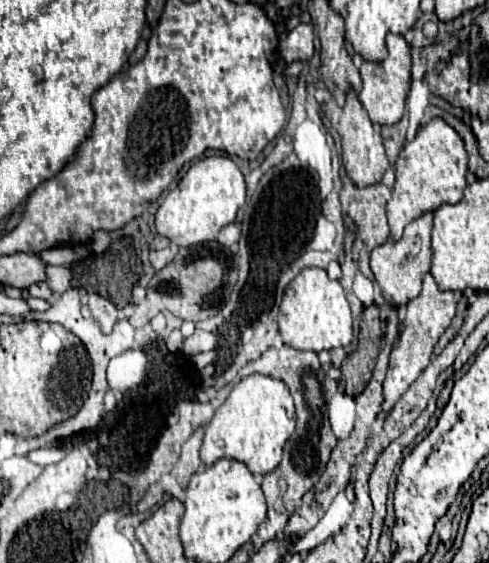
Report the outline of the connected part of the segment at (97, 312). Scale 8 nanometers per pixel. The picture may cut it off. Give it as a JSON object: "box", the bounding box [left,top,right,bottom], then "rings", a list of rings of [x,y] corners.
{"box":[88,293,118,333],"rings":[[[92,293],[88,307],[92,311],[92,317],[100,325],[102,333],[112,333],[112,329],[114,329],[114,325],[118,321],[118,309],[116,309],[116,305],[112,301],[108,301],[108,299]]]}

